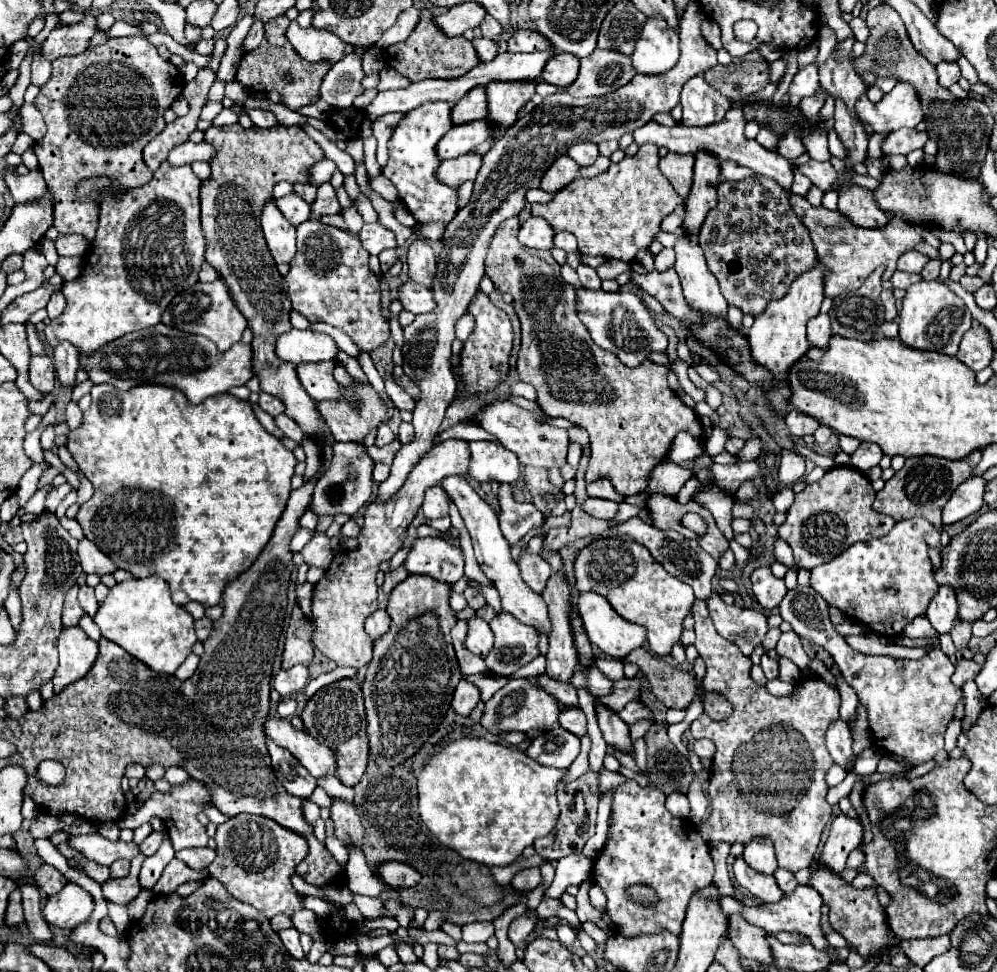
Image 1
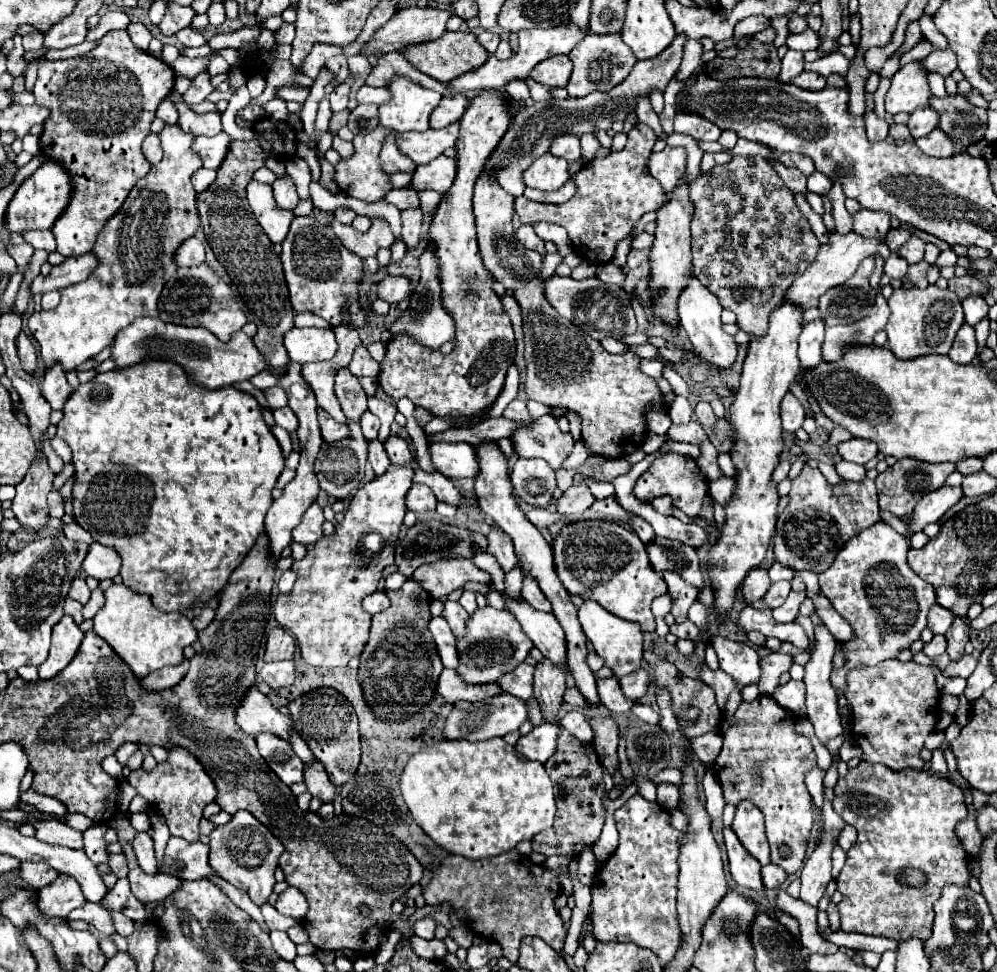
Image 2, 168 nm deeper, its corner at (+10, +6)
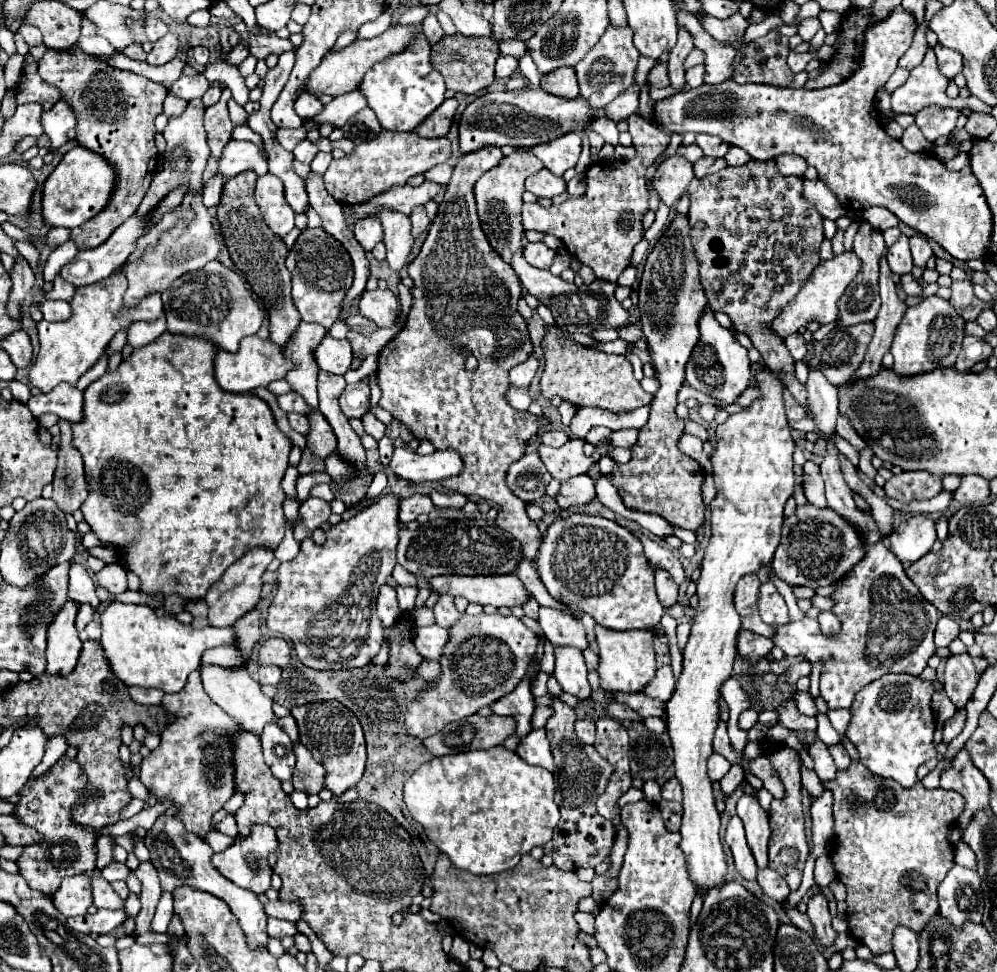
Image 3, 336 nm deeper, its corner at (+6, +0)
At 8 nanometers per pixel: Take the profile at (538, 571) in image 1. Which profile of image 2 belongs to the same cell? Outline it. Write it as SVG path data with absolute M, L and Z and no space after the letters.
M523 576L523 598L541 612L551 612L551 602L543 596L541 588L535 584L535 580L531 576Z

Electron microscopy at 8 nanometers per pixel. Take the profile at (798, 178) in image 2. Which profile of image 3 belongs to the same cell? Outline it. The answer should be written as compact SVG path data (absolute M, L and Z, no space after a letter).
M803 180L803 196L825 218L837 220L839 216L847 214L845 206L827 190L827 186L823 186L821 180Z

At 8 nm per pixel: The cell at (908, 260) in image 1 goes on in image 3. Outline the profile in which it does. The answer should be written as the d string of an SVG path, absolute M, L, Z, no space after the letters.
M913 236L909 240L909 246L911 246L911 254L913 254L913 264L919 268L925 268L927 260L933 256L933 250L931 250L927 238L925 236Z

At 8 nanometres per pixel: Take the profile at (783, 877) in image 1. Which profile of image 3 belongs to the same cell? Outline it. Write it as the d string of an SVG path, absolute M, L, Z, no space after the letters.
M771 868L759 870L757 882L759 882L761 890L763 890L769 898L773 898L773 900L777 900L777 902L785 902L787 896L789 896L789 892L791 892L789 886L787 886L787 882L785 882L775 870L771 870Z

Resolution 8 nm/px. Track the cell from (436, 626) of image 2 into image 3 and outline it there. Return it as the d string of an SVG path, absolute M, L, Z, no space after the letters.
M431 624L427 628L417 628L415 632L415 648L419 650L419 654L423 654L429 660L441 658L447 640L449 640L449 632L437 624Z

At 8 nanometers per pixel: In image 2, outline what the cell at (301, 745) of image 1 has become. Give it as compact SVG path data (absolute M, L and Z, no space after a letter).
M255 686L249 688L237 706L237 724L251 736L257 736L257 732L275 732L287 740L291 732L291 718L283 716Z

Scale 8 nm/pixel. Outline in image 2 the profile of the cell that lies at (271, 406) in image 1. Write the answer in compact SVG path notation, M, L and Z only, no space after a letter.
M281 386L267 388L267 390L265 390L265 398L269 400L269 404L271 404L271 408L273 408L273 410L287 406L287 394L283 392L283 388L281 388Z

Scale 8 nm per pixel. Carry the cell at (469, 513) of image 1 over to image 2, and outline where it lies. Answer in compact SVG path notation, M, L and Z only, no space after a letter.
M503 594L503 600L505 600L509 612L521 622L525 634L533 640L535 648L539 648L543 652L543 656L547 660L551 660L551 664L555 664L557 668L569 670L565 632L559 626L559 622L555 620L555 616L531 608L531 604L527 604L525 600L515 602L507 594Z

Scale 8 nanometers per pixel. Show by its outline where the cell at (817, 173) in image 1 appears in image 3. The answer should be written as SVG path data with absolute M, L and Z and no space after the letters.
M781 154L779 158L775 158L779 172L783 176L797 176L803 178L805 170L807 170L807 162L803 158L799 158L797 154Z

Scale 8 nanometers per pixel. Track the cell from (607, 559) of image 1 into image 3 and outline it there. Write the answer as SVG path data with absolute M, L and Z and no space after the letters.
M571 514L551 524L535 560L541 582L565 606L587 612L597 624L613 630L655 630L663 606L655 592L653 570L643 554L643 544L627 528L603 516Z

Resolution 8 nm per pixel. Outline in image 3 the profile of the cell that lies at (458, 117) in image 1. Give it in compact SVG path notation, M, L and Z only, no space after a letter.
M457 98L445 100L443 106L439 106L439 110L435 110L435 114L429 114L429 116L415 128L415 132L417 132L419 136L425 136L425 138L447 136L451 124L453 124L457 106L459 106Z

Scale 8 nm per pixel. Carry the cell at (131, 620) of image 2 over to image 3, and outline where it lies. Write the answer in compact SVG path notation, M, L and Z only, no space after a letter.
M113 600L101 614L101 644L105 658L115 674L127 686L159 688L163 692L177 692L185 686L187 676L199 668L201 654L207 648L221 644L233 644L235 636L229 628L205 628L197 630L191 624L183 624L173 616L157 616L147 604L123 604Z

